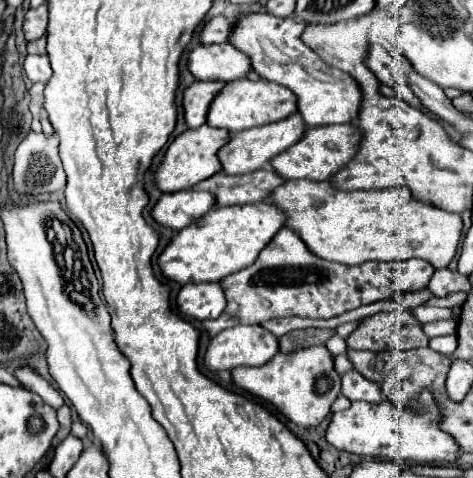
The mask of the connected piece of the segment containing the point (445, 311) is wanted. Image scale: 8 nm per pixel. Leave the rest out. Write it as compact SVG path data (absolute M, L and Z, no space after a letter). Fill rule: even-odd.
M427 304L411 310L411 314L417 316L423 324L437 322L437 320L453 320L455 318L453 310L449 310L449 308L433 308L433 306L427 306Z

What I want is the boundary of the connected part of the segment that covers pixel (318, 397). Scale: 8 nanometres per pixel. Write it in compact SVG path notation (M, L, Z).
M309 346L289 354L279 352L269 364L257 368L235 368L233 380L239 388L267 400L291 422L303 428L313 428L331 412L331 404L341 392L341 376L333 368L333 354L327 346Z

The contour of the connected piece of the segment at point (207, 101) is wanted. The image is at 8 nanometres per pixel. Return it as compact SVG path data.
M193 82L183 94L185 120L189 128L203 126L207 122L207 112L215 96L225 88L223 82Z

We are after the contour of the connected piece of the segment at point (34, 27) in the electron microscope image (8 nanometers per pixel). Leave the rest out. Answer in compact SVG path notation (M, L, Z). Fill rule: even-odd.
M45 4L25 12L23 32L25 32L27 42L33 42L33 40L41 38L45 34L45 28L47 28L47 6Z

